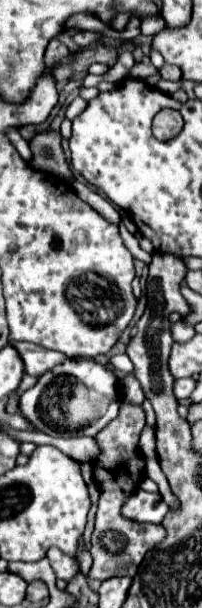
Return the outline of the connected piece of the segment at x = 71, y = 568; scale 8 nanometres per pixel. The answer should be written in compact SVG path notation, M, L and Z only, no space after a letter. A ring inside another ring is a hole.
M54 549L53 553L47 552L47 557L50 560L50 564L56 573L58 579L64 579L66 583L78 573L78 565L76 565L76 559L74 557L68 557L64 555L60 549Z

